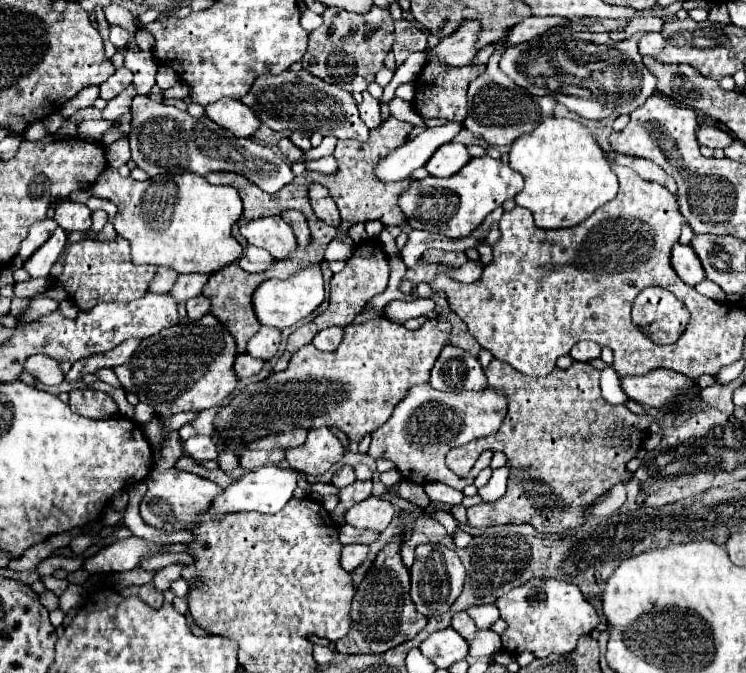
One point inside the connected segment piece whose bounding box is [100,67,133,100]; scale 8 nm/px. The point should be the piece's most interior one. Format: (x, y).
(122, 77)

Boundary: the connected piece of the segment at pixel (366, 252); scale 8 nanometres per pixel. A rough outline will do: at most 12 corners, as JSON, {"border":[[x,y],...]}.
{"border":[[362,242],[330,280],[320,316],[290,334],[284,370],[316,332],[348,326],[390,276],[378,242]]}

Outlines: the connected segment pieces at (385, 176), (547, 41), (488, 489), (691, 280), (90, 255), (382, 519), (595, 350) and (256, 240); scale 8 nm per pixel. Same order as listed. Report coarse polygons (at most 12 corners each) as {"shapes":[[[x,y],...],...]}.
{"shapes":[[[462,124],[422,130],[374,170],[380,182],[400,182],[452,142]],[[550,28],[500,70],[588,120],[656,92],[636,38]],[[508,466],[492,472],[478,488],[482,502],[500,500],[506,492]],[[674,244],[672,268],[688,286],[706,278],[690,246]],[[80,240],[64,286],[80,310],[142,298],[156,266],[136,266],[130,244]],[[378,496],[352,506],[344,518],[358,530],[382,534],[394,516]],[[582,340],[570,350],[576,362],[600,356],[600,344]],[[280,216],[240,226],[240,234],[274,260],[296,250],[296,236]]]}

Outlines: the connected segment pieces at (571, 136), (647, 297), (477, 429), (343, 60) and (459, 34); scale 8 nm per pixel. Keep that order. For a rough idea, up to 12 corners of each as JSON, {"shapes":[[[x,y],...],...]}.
{"shapes":[[[544,118],[510,148],[514,200],[576,226],[618,192],[596,138]],[[660,286],[644,288],[632,322],[654,344],[674,344],[686,306]],[[414,386],[372,432],[368,456],[404,480],[456,490],[468,476],[448,450],[496,432],[508,410],[496,390]],[[328,8],[302,68],[364,92],[394,44],[390,12]],[[464,22],[438,46],[426,50],[426,62],[466,66],[474,48],[478,22]]]}

